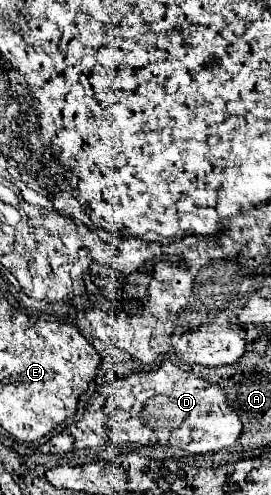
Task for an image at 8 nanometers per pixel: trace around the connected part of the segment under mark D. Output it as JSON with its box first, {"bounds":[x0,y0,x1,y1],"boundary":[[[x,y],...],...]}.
{"bounds":[39,361,240,461],"boundary":[[[164,361],[154,373],[132,373],[100,387],[88,399],[82,419],[66,427],[64,433],[52,437],[39,451],[52,455],[68,453],[72,449],[124,447],[136,443],[144,447],[144,451],[148,451],[148,447],[160,447],[148,451],[148,457],[152,460],[179,461],[208,451],[216,453],[224,449],[224,445],[234,445],[240,429],[240,417],[230,407],[230,399],[224,389],[182,371],[172,361]]]}

